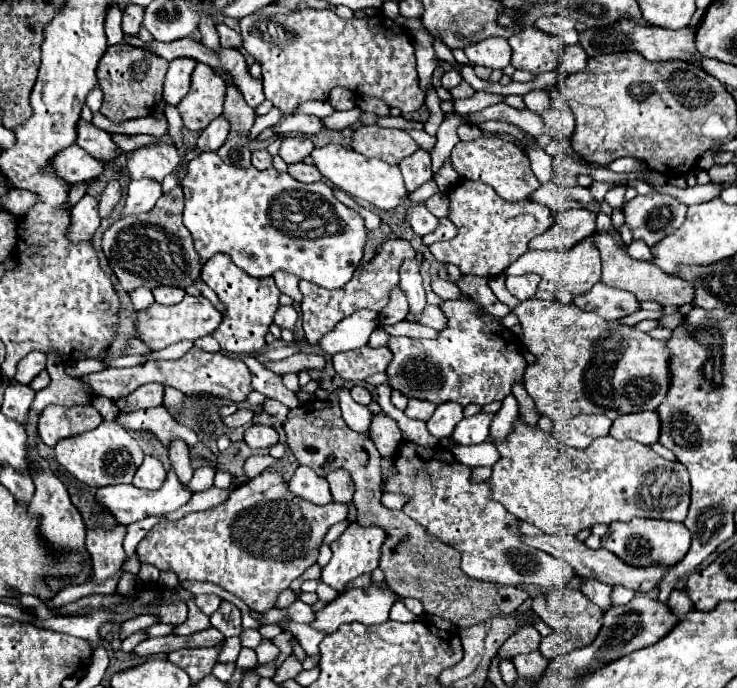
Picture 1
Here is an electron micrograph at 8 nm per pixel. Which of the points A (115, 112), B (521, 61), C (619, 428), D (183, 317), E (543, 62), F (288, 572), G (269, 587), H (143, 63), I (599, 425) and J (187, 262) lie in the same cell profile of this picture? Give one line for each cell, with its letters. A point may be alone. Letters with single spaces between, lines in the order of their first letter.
A H
B E
C
D
F G
I
J

